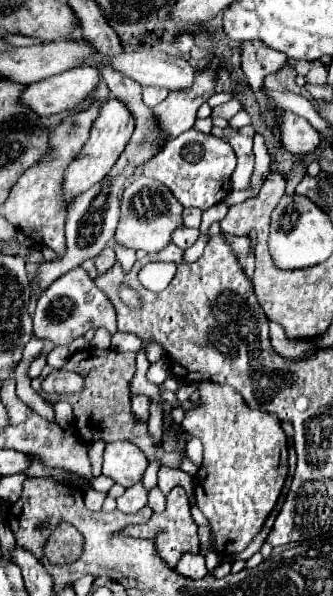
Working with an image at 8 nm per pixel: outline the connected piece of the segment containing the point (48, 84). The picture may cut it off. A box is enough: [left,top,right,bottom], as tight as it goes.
[20,66,100,116]

